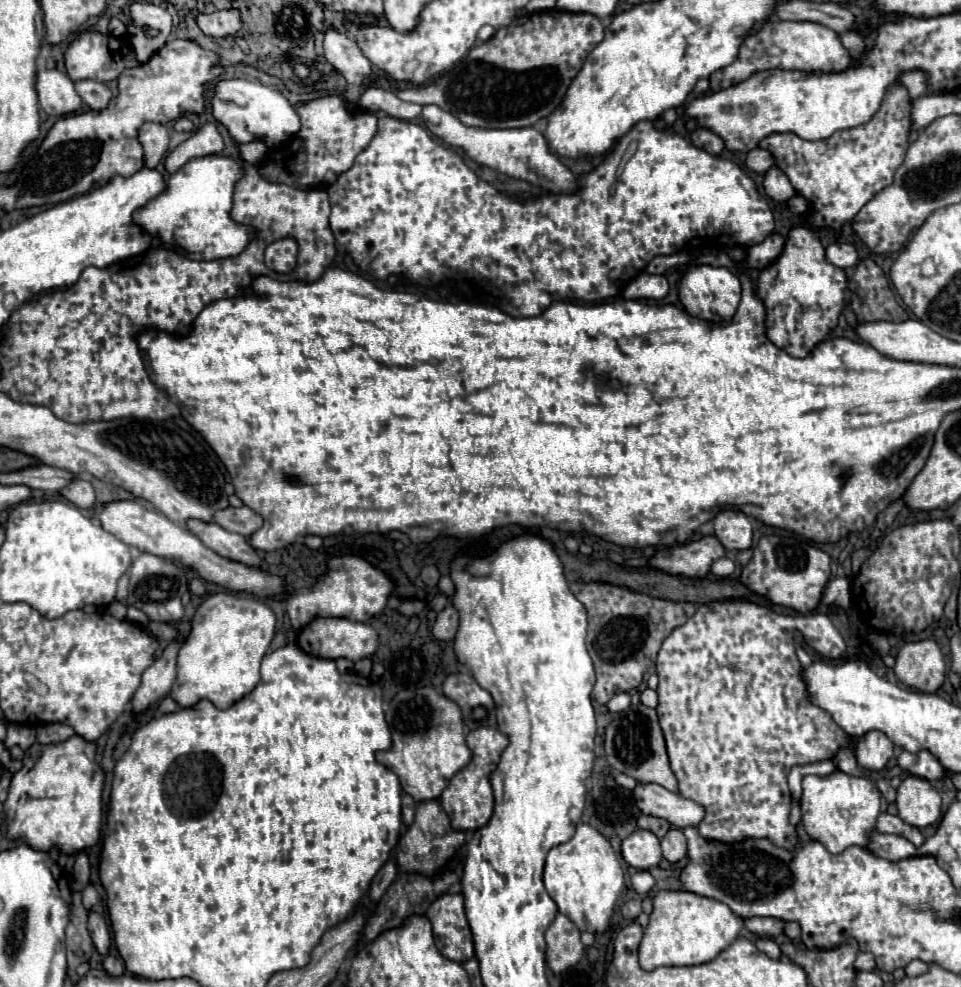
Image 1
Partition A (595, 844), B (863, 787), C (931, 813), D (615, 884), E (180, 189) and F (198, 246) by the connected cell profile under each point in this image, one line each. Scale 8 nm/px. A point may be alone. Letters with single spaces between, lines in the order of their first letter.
A D
B
C
E F

